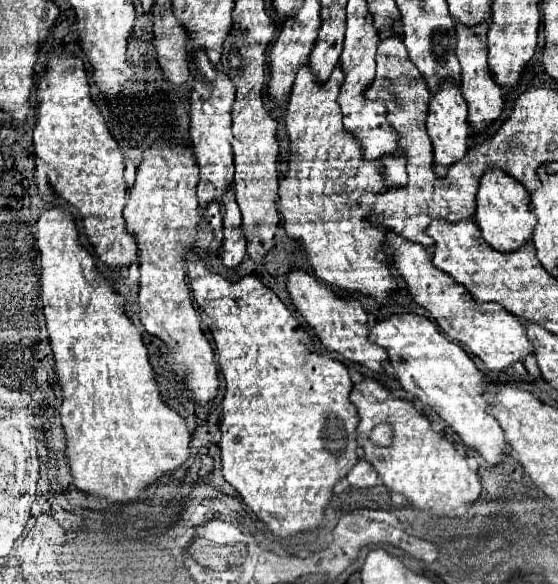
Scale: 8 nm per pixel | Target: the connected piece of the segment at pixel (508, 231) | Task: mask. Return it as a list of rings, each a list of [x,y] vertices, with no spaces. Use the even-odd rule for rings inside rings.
[[[498,167],[486,169],[484,175],[480,177],[476,195],[476,213],[474,213],[474,221],[478,223],[484,241],[494,249],[504,249],[504,251],[514,251],[526,241],[530,241],[534,229],[534,215],[528,209],[528,201],[530,193],[520,181],[506,175],[506,171]]]

